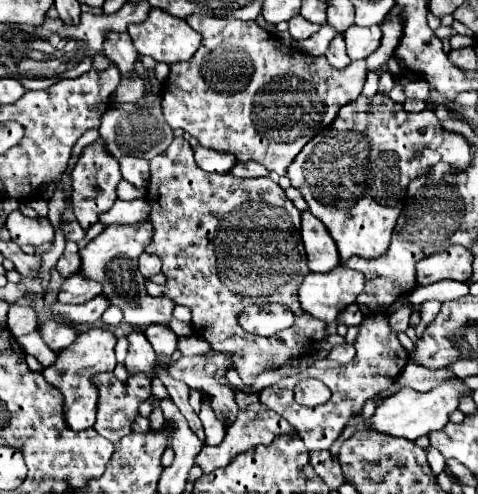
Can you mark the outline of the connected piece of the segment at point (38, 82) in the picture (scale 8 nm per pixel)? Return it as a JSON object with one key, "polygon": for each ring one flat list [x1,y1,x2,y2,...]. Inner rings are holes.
{"polygon":[[20,77,20,83,26,89,46,89,46,87,54,85,56,81,60,81,60,77,50,77,50,79,28,79,28,77]]}

